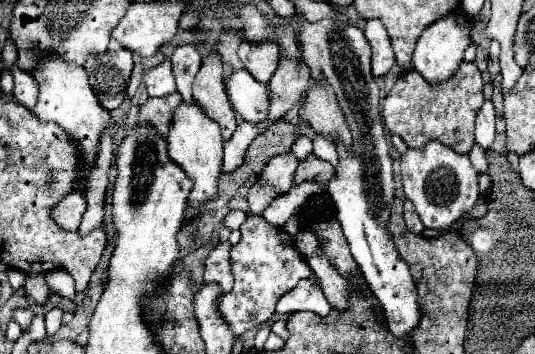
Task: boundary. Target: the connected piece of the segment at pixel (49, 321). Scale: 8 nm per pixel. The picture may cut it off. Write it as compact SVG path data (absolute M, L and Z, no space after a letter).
M56 307L45 313L45 329L47 329L47 337L53 337L59 327L61 327L61 317L63 317L63 311Z

